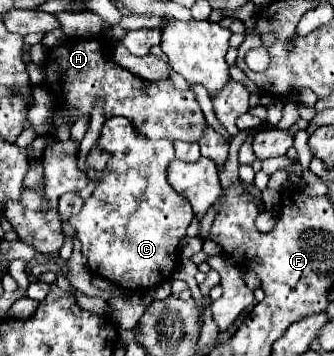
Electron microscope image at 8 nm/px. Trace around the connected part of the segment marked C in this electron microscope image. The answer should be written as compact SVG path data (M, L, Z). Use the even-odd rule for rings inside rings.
M113 117L105 121L97 145L111 153L111 159L107 161L105 171L87 169L87 177L95 179L97 187L85 201L85 207L73 215L69 223L77 229L81 253L87 257L89 269L95 273L95 277L103 277L115 285L121 285L123 289L153 289L173 277L173 271L179 265L179 239L185 237L185 231L193 221L193 209L187 199L173 191L173 187L167 183L167 167L171 159L175 159L173 143L167 139L151 141L139 135L127 119Z

